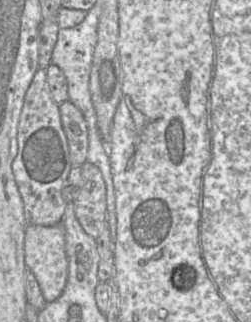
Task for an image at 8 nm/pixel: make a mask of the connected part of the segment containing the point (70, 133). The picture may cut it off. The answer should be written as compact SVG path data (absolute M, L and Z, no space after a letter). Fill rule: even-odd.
M69 100L59 104L59 110L72 166L82 166L88 162L88 128L85 118Z

